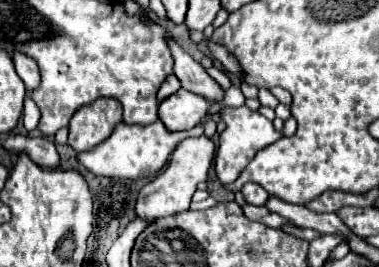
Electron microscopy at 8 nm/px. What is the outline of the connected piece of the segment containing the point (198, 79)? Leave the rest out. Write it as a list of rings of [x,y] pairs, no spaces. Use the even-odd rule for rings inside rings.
[[[171,40],[171,52],[173,52],[173,58],[175,58],[175,70],[173,74],[179,78],[181,86],[185,90],[191,90],[191,92],[197,92],[201,96],[207,96],[215,102],[221,102],[223,100],[223,90],[221,86],[205,72],[205,68],[195,62],[187,52],[183,52],[175,40]]]

